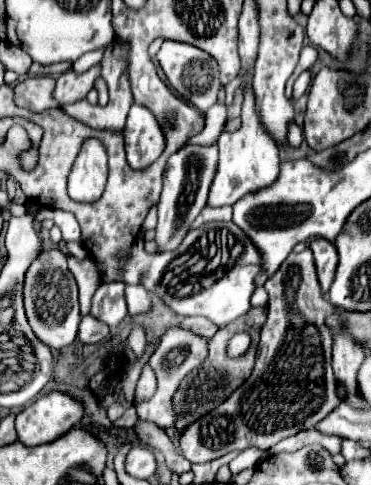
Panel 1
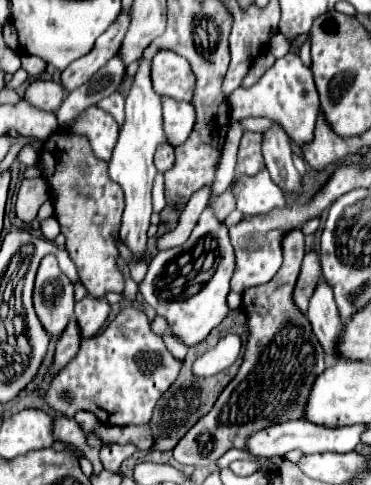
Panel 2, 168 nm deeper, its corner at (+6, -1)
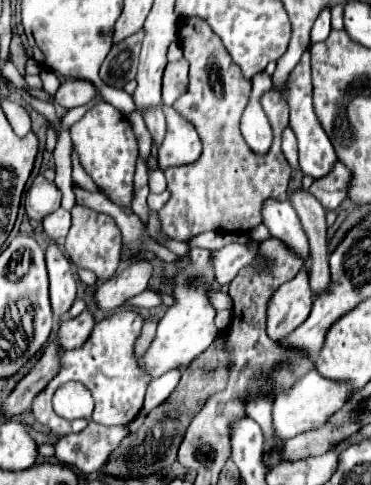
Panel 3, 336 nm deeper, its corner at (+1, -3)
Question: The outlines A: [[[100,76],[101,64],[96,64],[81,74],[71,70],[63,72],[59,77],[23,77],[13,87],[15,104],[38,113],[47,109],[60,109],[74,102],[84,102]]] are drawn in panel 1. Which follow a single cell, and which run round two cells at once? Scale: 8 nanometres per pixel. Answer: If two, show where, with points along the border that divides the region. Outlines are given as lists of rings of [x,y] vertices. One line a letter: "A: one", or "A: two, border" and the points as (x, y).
A: two, border (57, 77), (52, 95), (61, 106)

